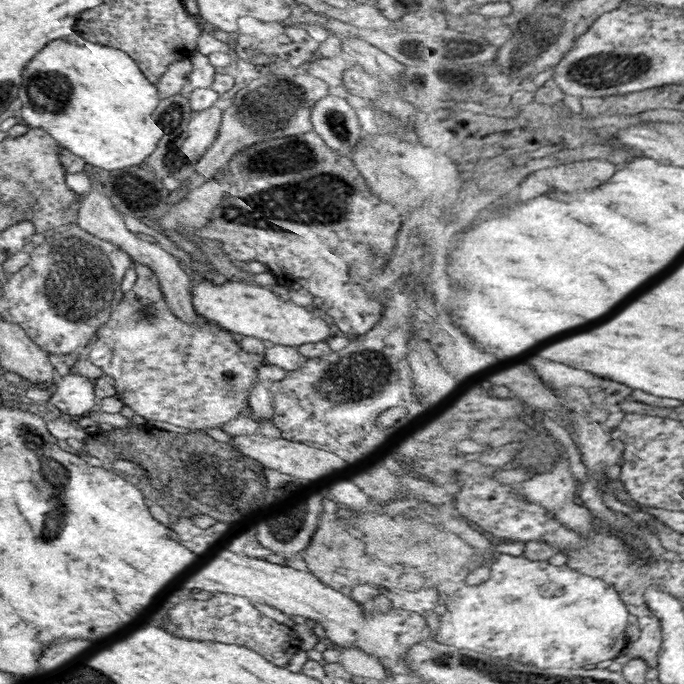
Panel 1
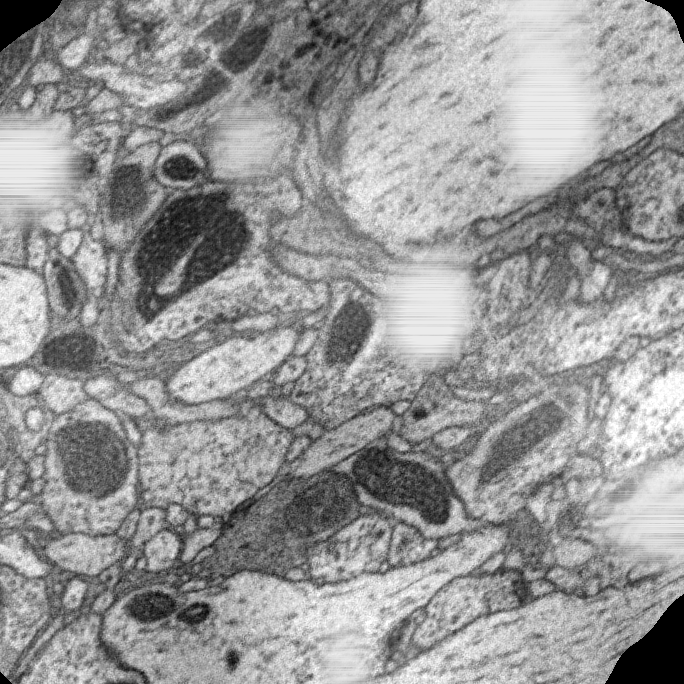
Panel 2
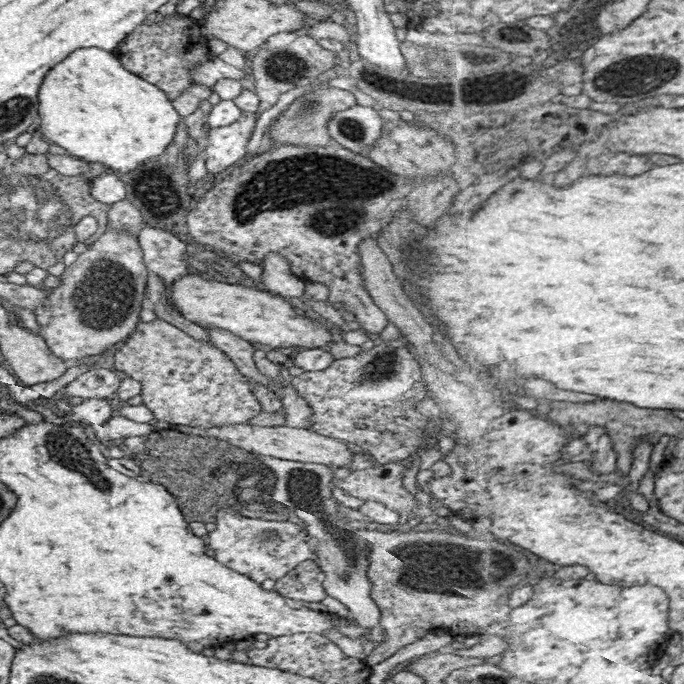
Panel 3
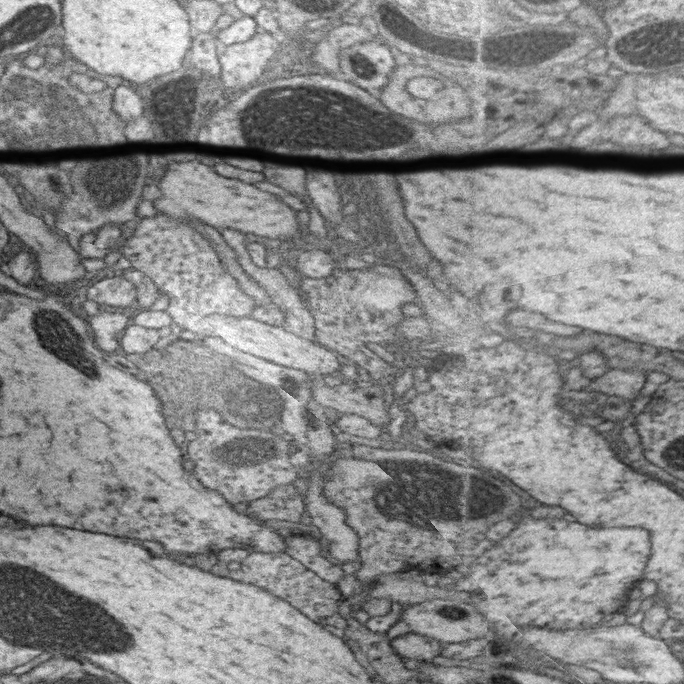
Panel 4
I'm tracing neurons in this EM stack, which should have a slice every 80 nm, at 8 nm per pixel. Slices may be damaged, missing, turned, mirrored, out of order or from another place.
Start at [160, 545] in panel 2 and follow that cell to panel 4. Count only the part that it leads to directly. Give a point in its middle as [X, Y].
[103, 326]

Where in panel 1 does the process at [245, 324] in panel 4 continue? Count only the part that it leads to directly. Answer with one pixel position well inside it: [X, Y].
[292, 459]

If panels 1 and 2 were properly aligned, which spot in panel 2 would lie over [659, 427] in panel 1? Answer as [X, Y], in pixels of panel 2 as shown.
[648, 170]

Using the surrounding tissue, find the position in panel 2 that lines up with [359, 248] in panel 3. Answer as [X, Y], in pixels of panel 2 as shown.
[254, 252]

